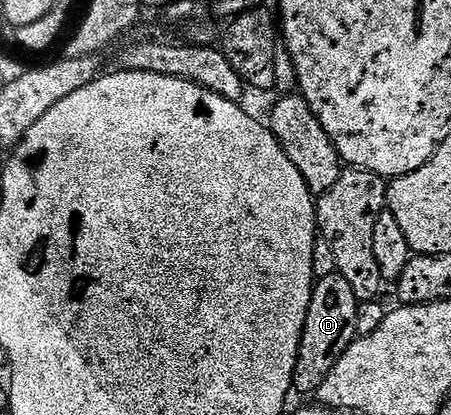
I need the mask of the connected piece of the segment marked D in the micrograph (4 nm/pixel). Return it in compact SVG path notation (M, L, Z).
M339 274L324 276L312 285L312 297L310 298L310 310L306 310L306 326L302 330L302 342L298 350L298 362L294 370L292 387L297 393L316 393L326 382L330 370L334 370L334 362L346 354L346 350L356 339L356 323L358 322L358 310L361 301L356 299L354 290L346 278Z

